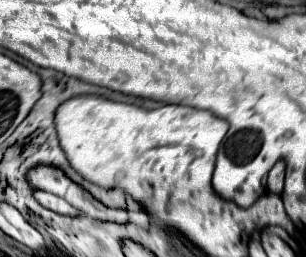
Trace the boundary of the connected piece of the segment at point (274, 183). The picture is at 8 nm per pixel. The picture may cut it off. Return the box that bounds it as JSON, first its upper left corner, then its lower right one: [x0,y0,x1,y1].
[268,161,286,195]

